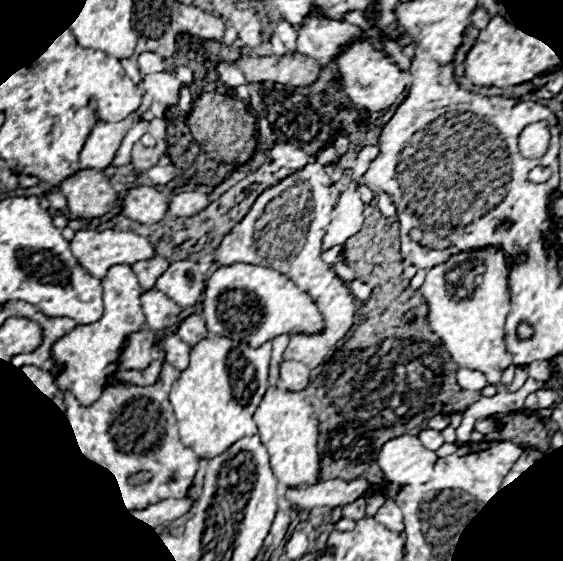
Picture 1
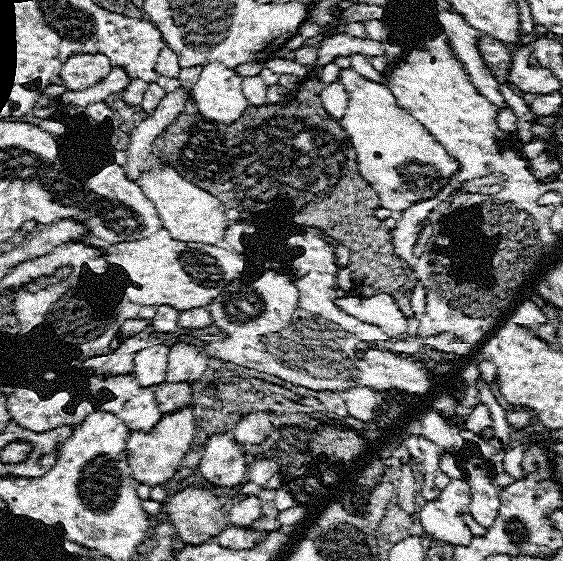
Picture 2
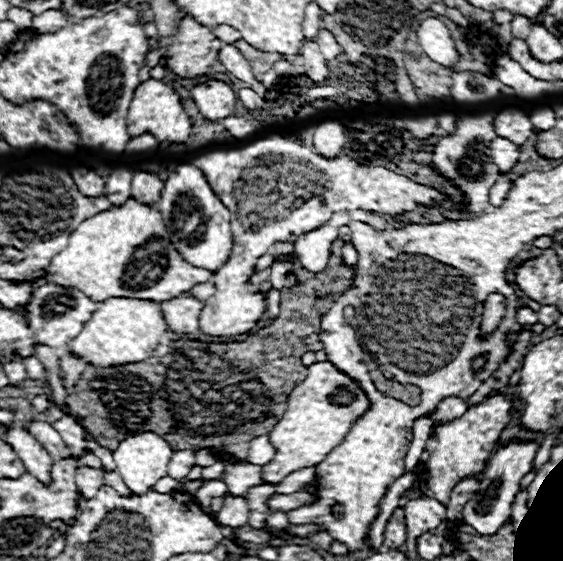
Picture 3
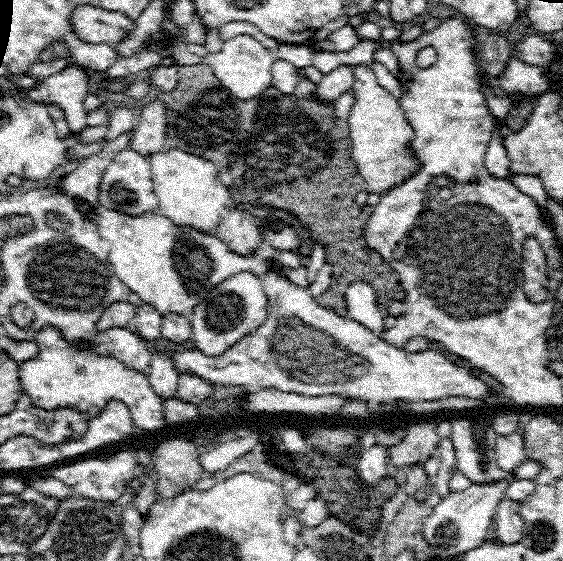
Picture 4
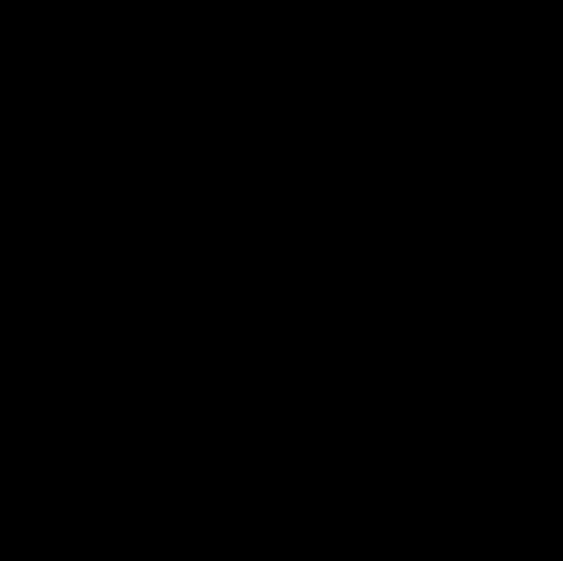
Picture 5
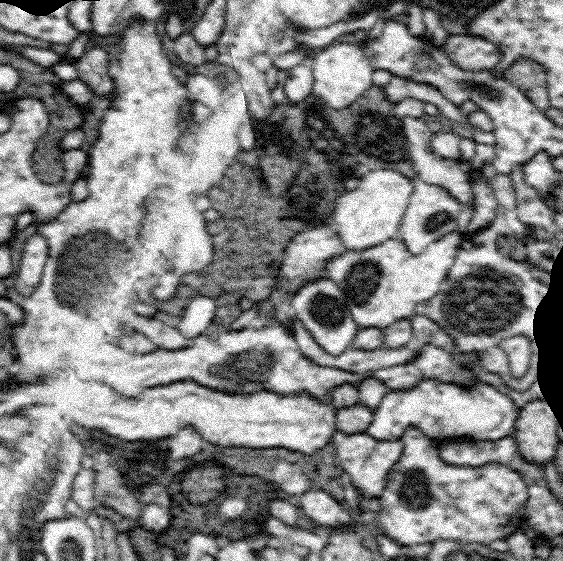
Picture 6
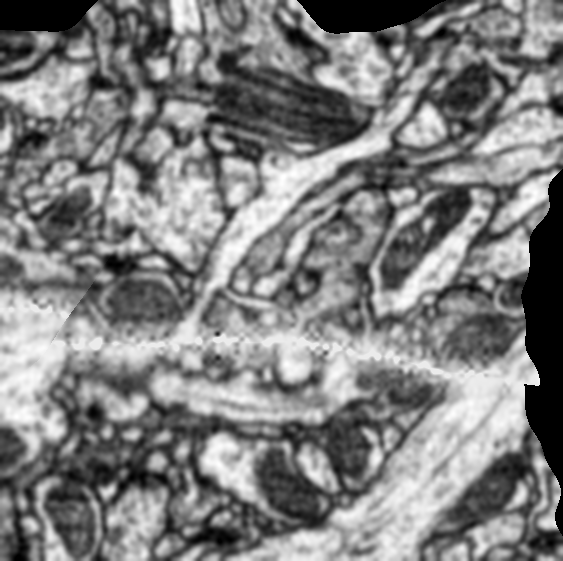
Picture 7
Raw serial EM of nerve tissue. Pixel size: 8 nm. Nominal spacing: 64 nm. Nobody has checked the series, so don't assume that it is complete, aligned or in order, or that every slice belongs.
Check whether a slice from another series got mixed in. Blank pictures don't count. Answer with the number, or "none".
7

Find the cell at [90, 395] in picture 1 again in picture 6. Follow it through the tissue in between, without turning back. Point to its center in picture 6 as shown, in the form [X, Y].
[442, 411]

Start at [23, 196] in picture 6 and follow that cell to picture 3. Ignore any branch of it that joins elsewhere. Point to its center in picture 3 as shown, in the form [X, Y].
[453, 450]

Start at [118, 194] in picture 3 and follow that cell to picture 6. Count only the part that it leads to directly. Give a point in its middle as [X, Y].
[397, 338]

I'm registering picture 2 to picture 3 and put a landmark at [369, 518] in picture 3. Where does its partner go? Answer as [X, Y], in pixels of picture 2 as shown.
[457, 58]

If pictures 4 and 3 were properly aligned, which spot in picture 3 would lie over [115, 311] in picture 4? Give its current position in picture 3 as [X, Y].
[86, 182]

